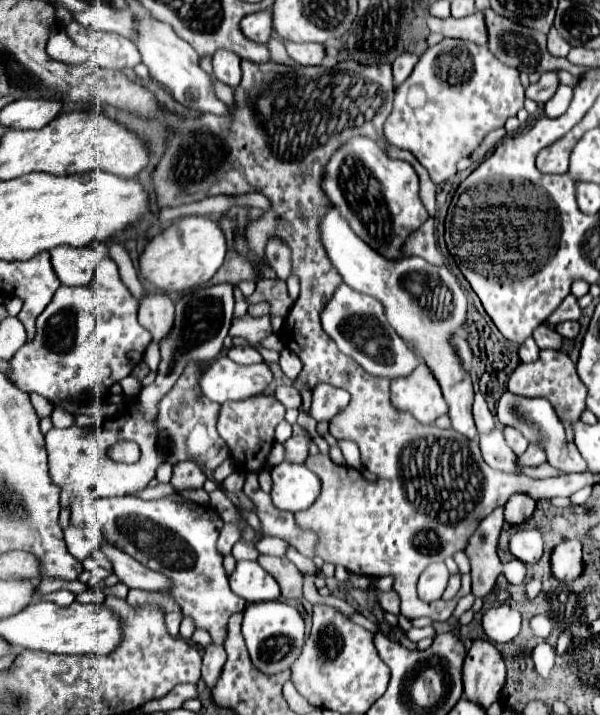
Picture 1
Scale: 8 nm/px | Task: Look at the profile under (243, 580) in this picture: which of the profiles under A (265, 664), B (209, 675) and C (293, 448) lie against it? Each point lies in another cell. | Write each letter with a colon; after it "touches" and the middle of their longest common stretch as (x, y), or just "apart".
A: touches (263, 601)
B: apart
C: apart

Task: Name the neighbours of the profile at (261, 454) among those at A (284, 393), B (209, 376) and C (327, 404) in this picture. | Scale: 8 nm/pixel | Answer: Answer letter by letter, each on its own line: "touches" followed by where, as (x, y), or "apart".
A: touches (277, 399)
B: touches (242, 398)
C: apart

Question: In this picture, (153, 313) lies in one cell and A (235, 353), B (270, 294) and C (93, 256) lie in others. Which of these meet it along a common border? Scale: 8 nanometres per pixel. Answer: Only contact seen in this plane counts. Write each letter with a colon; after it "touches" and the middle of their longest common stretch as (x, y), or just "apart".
A: apart
B: apart
C: apart

